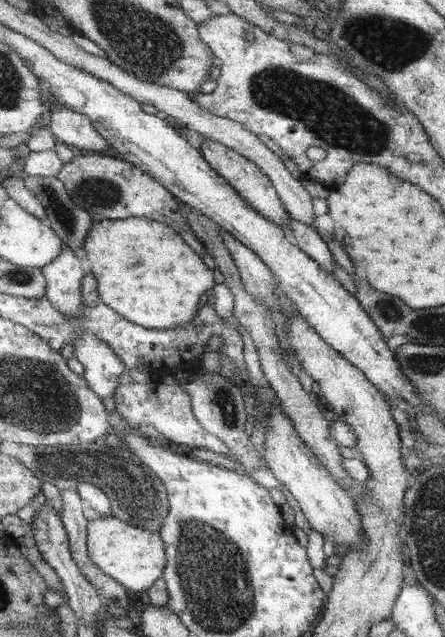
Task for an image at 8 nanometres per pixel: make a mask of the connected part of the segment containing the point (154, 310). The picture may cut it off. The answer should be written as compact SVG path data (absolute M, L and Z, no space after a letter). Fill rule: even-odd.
M134 217L95 221L85 238L84 249L97 278L101 299L125 319L149 329L188 326L200 313L203 295L221 279L212 263L195 253L174 227L155 219Z

